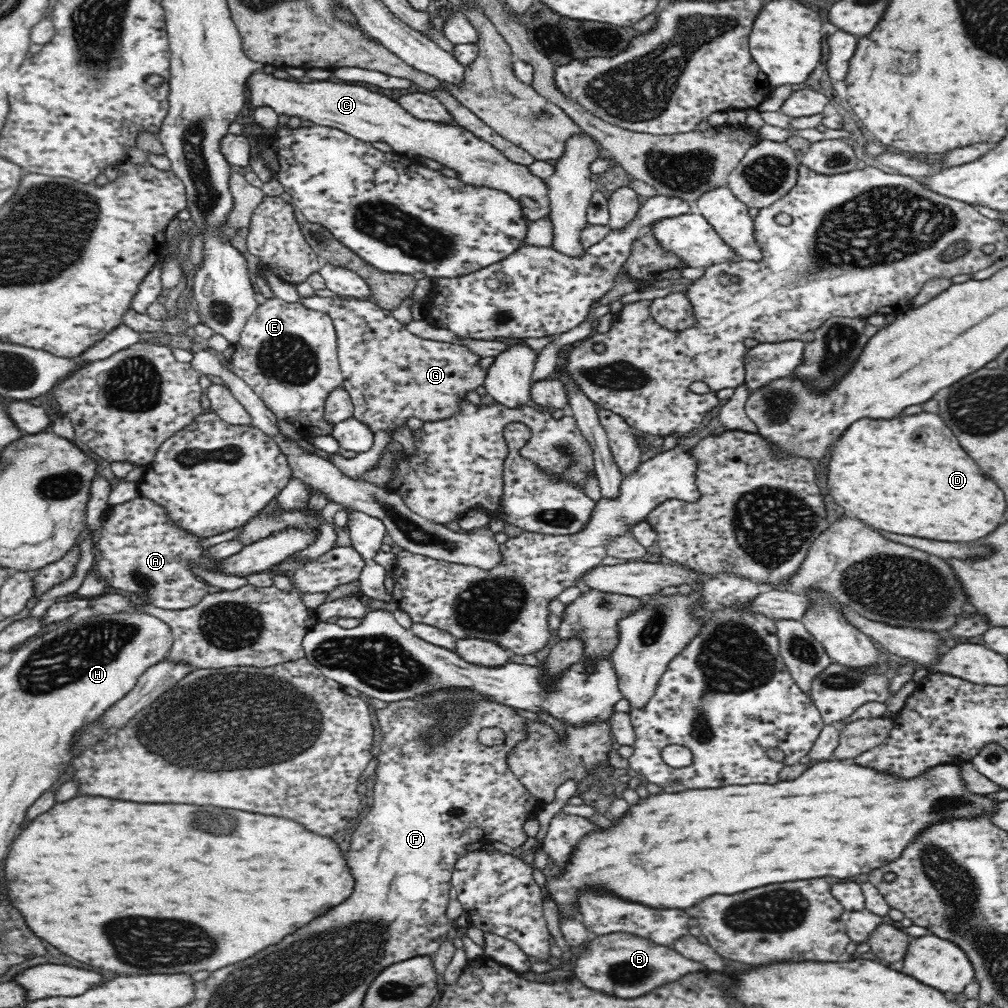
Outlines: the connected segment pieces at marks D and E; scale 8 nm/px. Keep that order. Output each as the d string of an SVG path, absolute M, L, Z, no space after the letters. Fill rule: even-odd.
M918 412L896 418L860 418L844 430L831 448L826 466L826 486L836 503L870 526L906 536L970 543L992 532L1004 512L1004 492L982 474L980 466L962 450L952 430L934 412Z
M265 298L265 302L256 307L255 313L244 325L238 342L234 344L235 353L231 360L235 375L262 399L278 419L290 421L295 428L317 437L332 435L333 424L326 419L325 402L331 390L343 384L344 378L333 324L331 316L325 312L304 308L297 302L286 302L281 298Z

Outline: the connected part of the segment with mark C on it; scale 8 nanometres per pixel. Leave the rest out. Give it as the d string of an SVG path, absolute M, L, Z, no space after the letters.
M257 71L246 86L250 89L251 103L256 107L270 106L278 114L296 115L317 125L337 128L366 143L384 142L404 157L425 157L453 170L456 179L466 186L501 190L520 205L528 225L551 218L546 180L535 176L529 166L510 162L500 150L460 125L416 118L394 99L360 85L334 79L300 83L276 79L272 74Z

